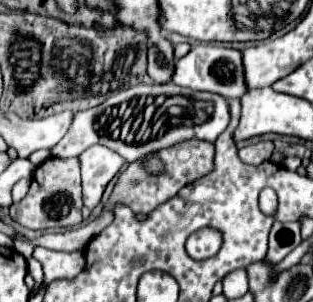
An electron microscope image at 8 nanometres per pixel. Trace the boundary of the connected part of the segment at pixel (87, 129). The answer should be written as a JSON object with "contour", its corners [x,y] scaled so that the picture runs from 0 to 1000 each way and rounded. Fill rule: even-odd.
{"contour":[[[444,275],[412,295],[367,301],[335,341],[240,374],[227,434],[176,480],[176,513],[246,520],[278,487],[323,474],[425,540],[489,500],[553,487],[597,460],[687,467],[732,414],[725,334],[693,308],[610,301],[553,275]],[[508,328],[521,334],[508,348]]]}

